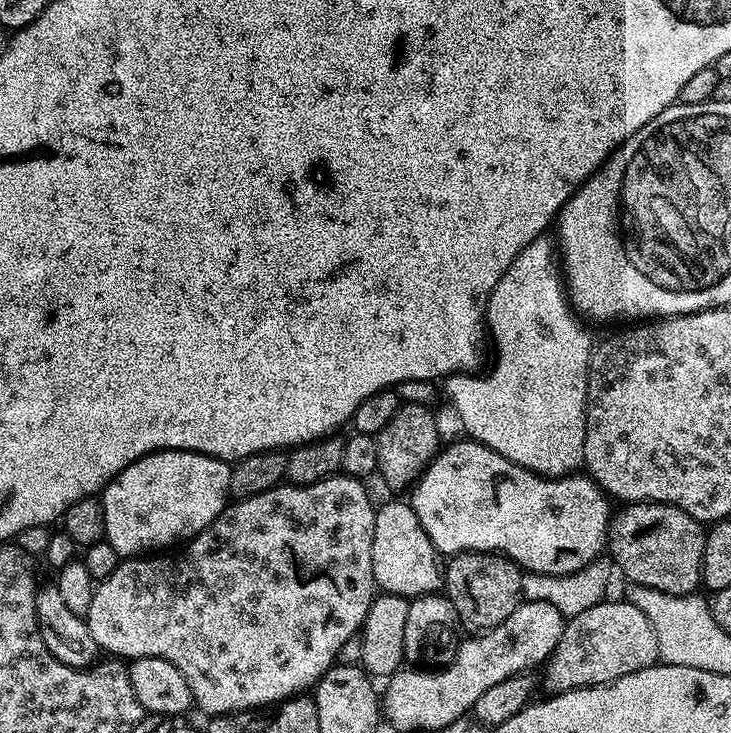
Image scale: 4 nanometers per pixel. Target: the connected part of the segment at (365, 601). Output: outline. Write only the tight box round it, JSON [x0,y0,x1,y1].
[86,474,377,717]

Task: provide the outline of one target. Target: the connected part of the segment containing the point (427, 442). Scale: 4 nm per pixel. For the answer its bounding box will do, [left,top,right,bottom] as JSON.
[376,403,442,490]

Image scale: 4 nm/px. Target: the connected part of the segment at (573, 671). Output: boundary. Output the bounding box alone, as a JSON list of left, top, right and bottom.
[542,599,660,693]

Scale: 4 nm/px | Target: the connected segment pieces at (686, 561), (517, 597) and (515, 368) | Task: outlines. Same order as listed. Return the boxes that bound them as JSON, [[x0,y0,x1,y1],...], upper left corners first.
[[606,502,706,596],[444,552,524,634],[443,235,594,478]]

